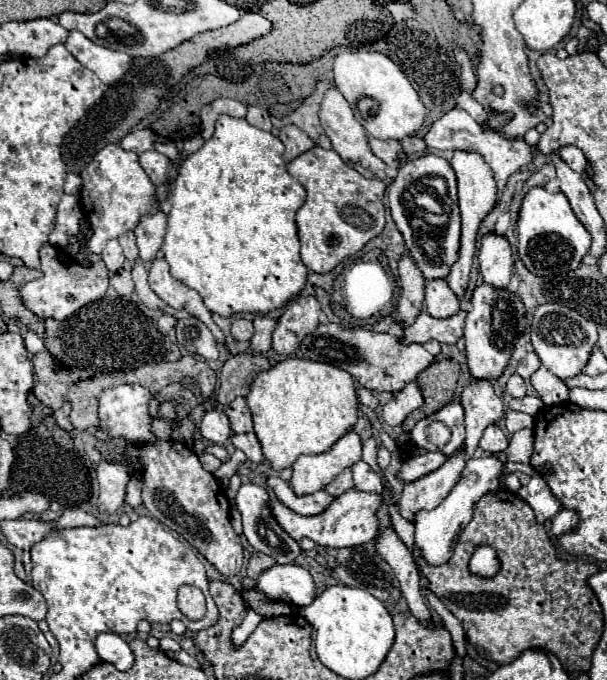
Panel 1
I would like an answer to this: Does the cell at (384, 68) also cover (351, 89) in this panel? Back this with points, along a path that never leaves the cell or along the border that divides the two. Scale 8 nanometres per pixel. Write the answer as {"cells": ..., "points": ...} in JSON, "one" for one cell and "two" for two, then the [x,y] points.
{"cells":"one","points":[[369,81]]}

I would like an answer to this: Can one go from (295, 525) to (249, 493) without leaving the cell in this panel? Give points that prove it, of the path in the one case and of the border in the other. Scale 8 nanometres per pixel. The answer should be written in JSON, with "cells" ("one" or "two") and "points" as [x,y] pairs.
{"cells":"two","points":[[272,502],[273,516],[281,525],[281,528],[291,538],[299,542]]}

